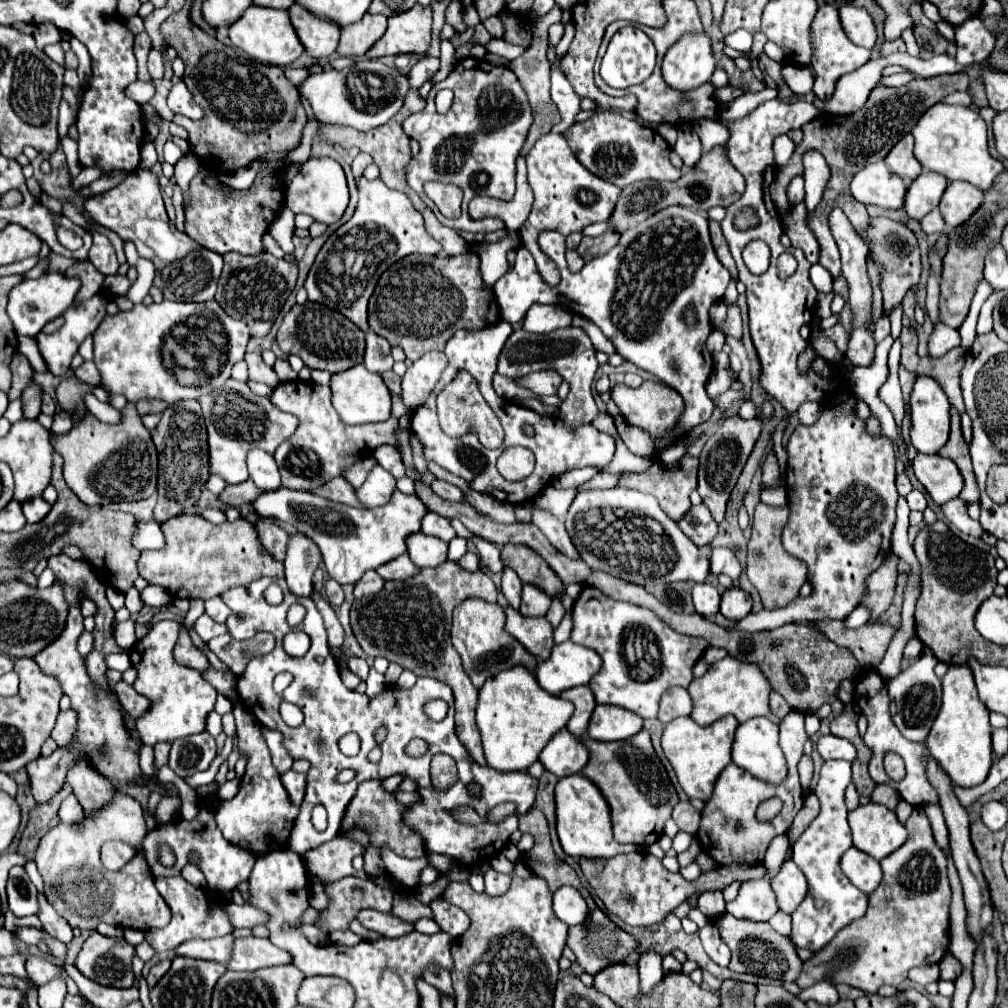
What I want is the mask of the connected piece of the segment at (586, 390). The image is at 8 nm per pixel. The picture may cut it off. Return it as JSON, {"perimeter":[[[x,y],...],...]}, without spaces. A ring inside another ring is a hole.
{"perimeter":[[[571,325],[562,328],[562,338],[553,339],[553,332],[551,334],[531,334],[527,330],[517,330],[507,340],[507,346],[503,346],[503,350],[501,350],[497,372],[511,380],[517,380],[517,378],[527,376],[533,370],[547,370],[547,368],[553,368],[555,372],[559,372],[561,378],[570,385],[570,392],[559,407],[559,418],[563,418],[563,422],[567,422],[567,426],[581,426],[583,422],[591,424],[593,418],[599,414],[597,404],[591,394],[591,382],[593,382],[593,376],[595,376],[599,364],[595,358],[595,346],[587,333],[583,329]],[[553,340],[559,341],[560,343],[557,344],[560,345],[561,342],[569,344],[553,346]]]}

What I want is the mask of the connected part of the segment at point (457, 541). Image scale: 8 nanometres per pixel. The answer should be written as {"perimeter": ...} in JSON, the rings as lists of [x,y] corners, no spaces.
{"perimeter":[[[455,537],[448,547],[448,559],[458,561],[467,552],[467,540],[463,537]]]}

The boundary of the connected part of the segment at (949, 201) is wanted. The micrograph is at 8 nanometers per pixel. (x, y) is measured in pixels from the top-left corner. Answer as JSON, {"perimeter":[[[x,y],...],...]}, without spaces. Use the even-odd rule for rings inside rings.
{"perimeter":[[[953,180],[949,182],[939,210],[945,218],[945,222],[949,226],[959,226],[963,222],[967,222],[967,218],[971,218],[971,214],[983,204],[983,192],[969,184],[969,182],[961,182],[961,180]]]}

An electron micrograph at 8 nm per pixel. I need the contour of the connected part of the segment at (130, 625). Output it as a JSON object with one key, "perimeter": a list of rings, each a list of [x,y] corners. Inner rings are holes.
{"perimeter":[[[127,620],[127,622],[115,622],[115,640],[121,648],[129,648],[131,644],[135,644],[135,622]]]}

